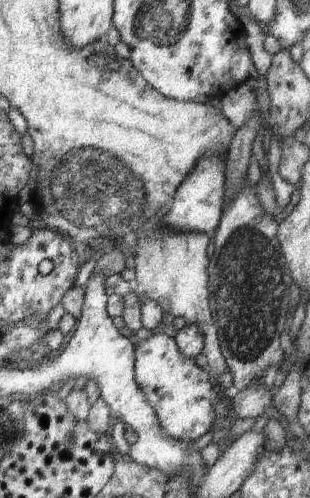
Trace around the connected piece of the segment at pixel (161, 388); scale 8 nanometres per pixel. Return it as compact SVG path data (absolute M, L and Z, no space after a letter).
M153 334L149 339L136 341L134 374L144 397L158 417L162 435L190 442L206 435L216 419L214 404L217 392L213 389L206 368L200 368L178 350L175 337Z

